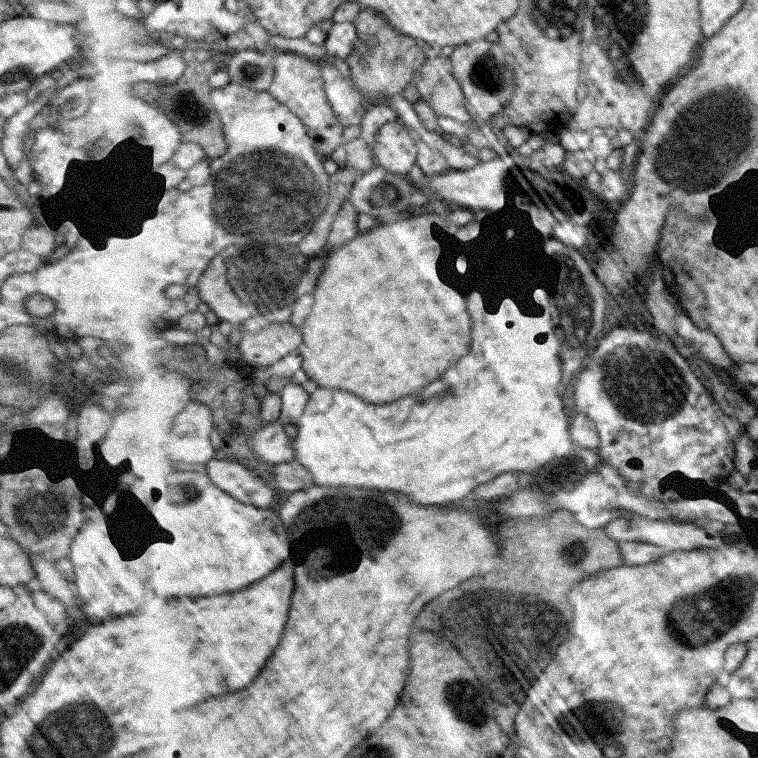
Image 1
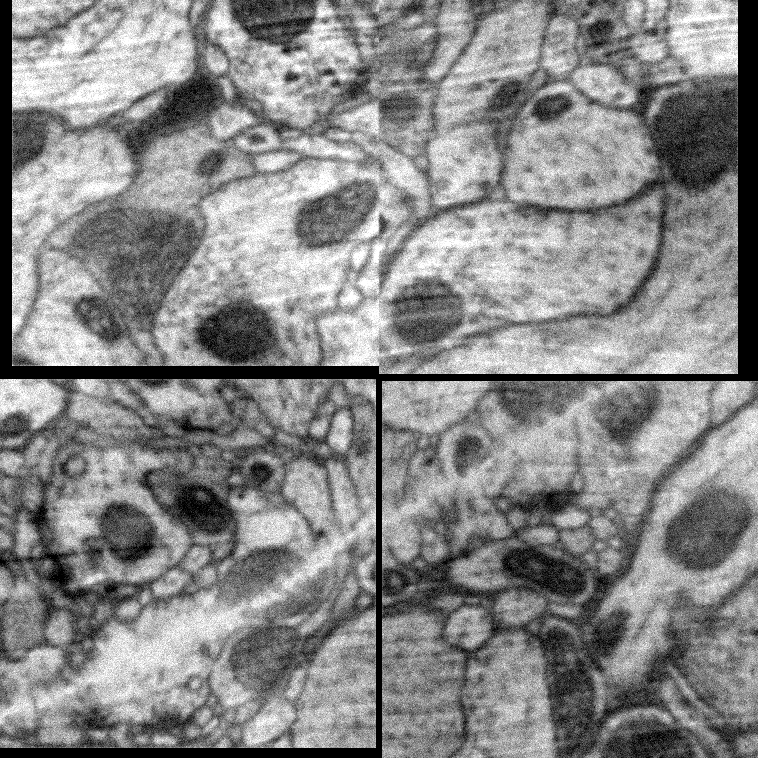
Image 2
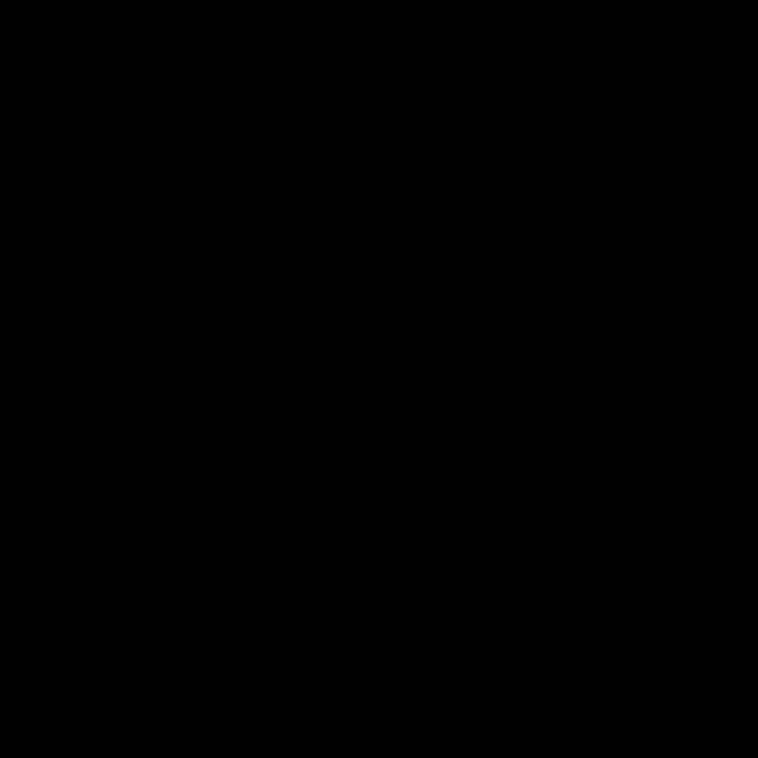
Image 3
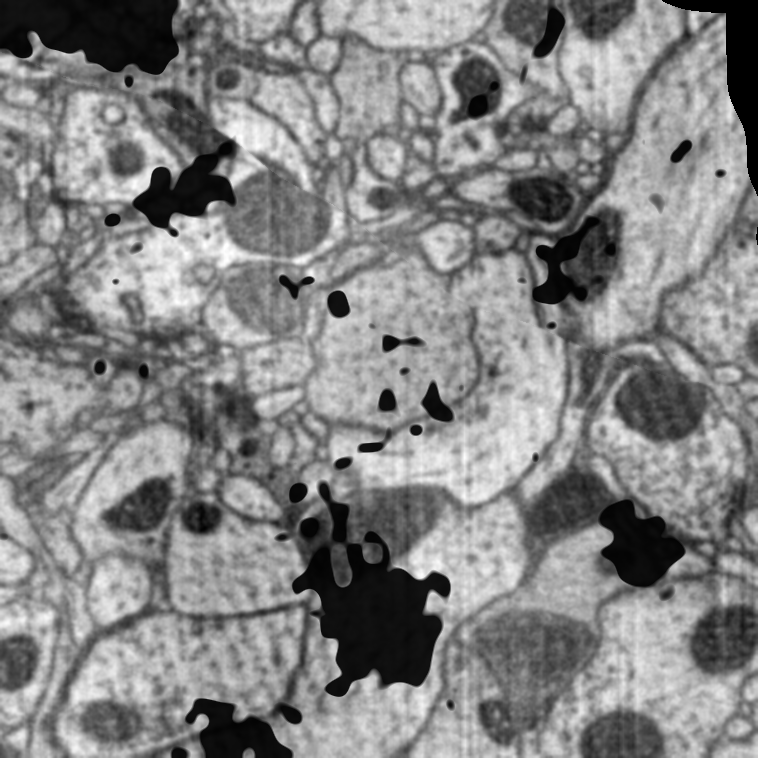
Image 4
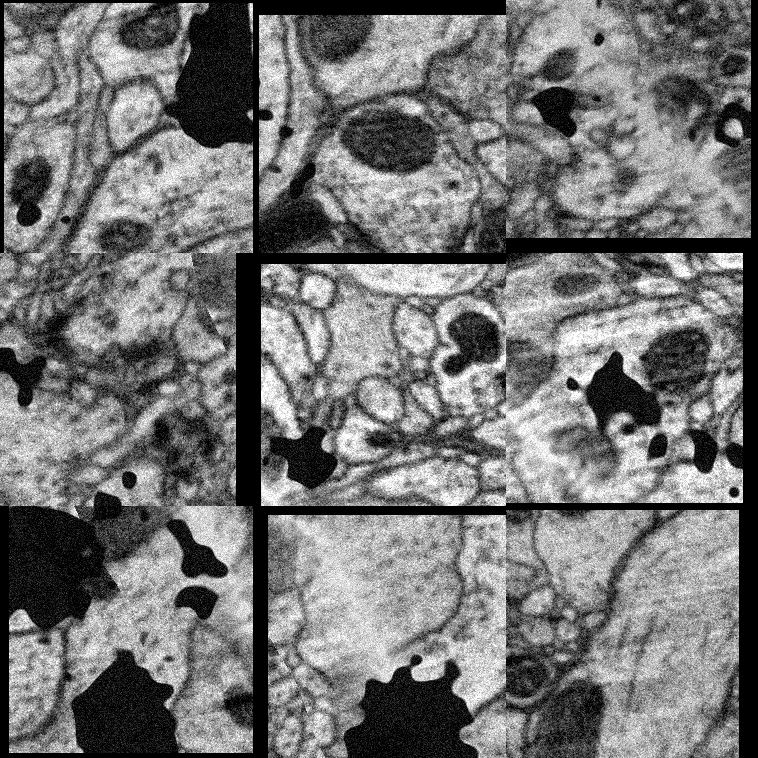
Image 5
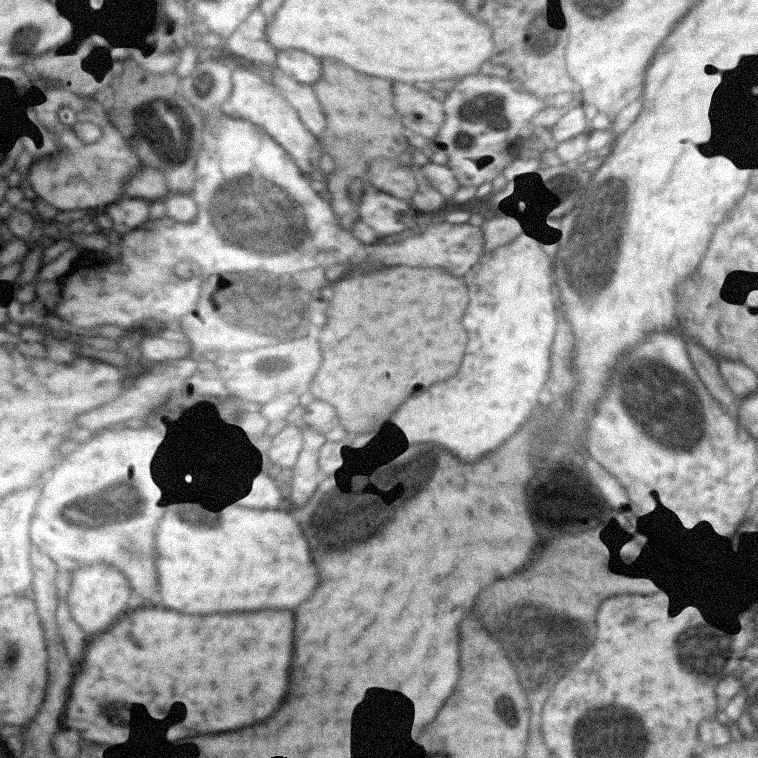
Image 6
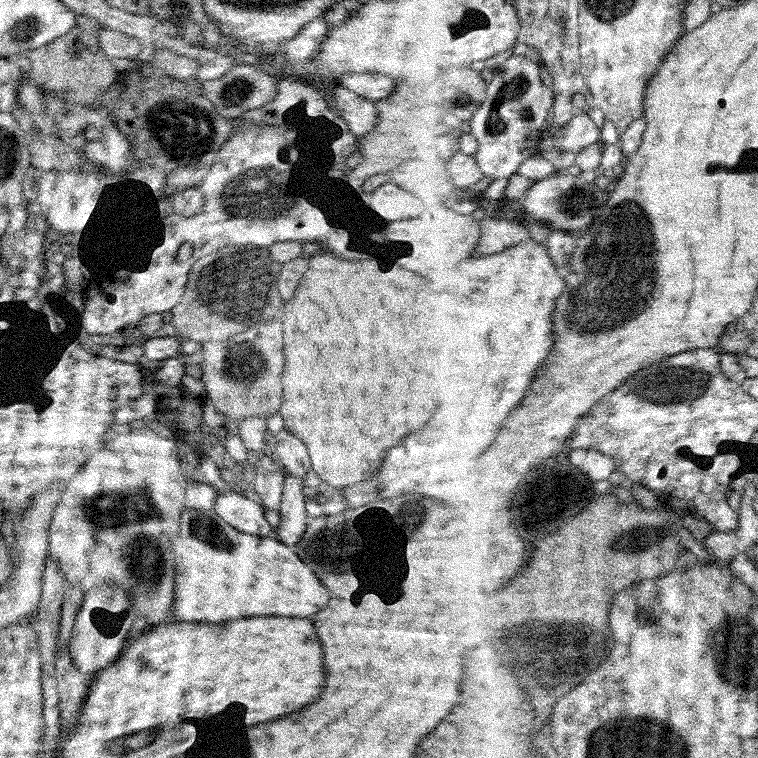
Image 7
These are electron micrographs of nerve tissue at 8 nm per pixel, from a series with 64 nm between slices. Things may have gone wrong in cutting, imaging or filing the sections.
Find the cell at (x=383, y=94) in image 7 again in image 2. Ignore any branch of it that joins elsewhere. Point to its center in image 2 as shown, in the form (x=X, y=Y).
(x=342, y=434)

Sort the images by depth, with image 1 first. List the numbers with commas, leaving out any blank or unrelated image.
1, 2, 4, 5, 6, 7

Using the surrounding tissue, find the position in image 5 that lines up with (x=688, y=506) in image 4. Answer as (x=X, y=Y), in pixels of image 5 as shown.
(x=407, y=240)

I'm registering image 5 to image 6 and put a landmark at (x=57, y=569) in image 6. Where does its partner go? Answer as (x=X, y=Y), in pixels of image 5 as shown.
(x=102, y=94)

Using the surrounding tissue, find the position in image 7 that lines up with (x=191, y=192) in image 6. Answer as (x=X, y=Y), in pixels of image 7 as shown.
(x=200, y=182)

